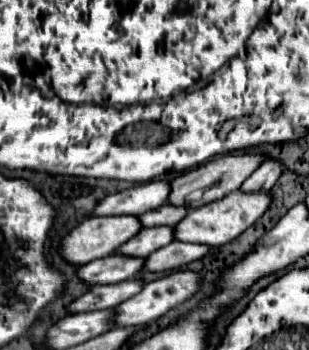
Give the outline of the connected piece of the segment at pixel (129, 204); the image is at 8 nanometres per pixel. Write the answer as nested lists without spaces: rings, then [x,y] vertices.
[[[152,180],[150,184],[138,184],[134,188],[106,196],[92,212],[92,216],[140,216],[166,204],[164,180]]]

